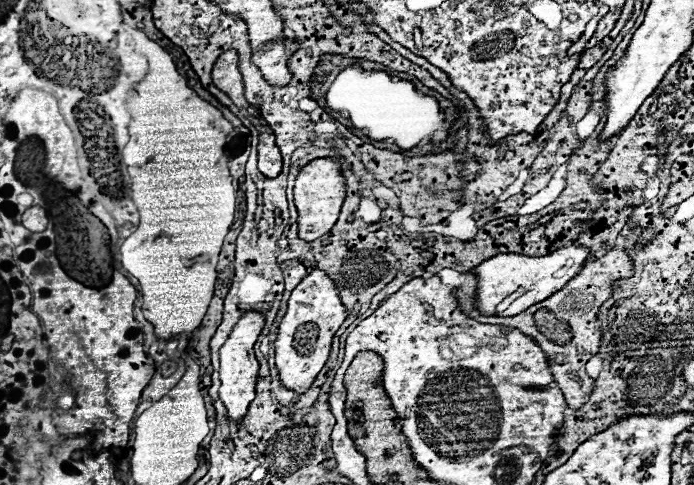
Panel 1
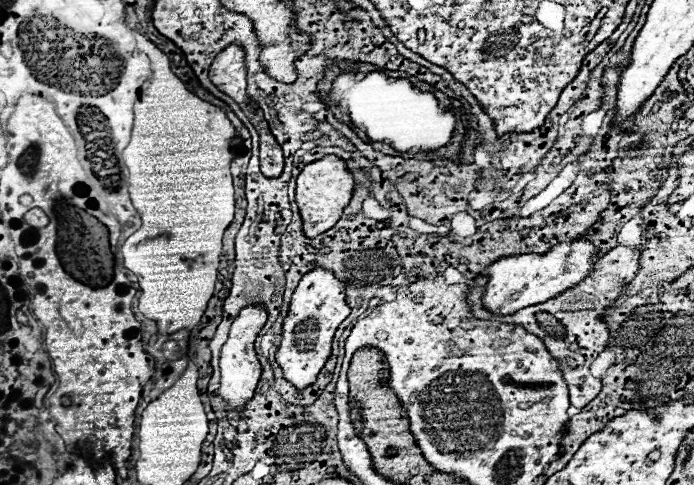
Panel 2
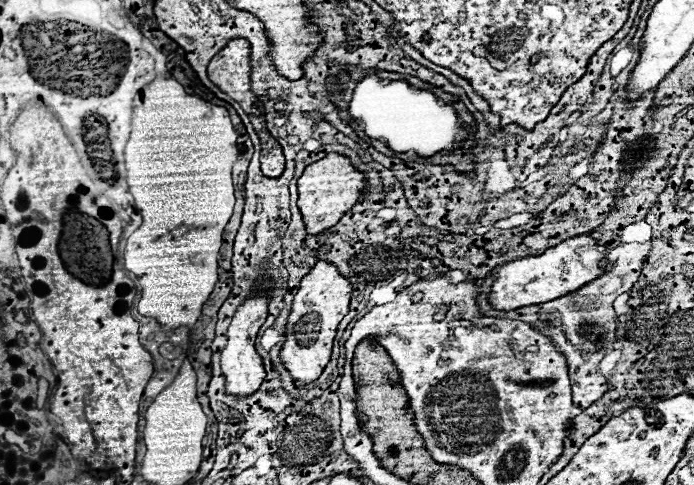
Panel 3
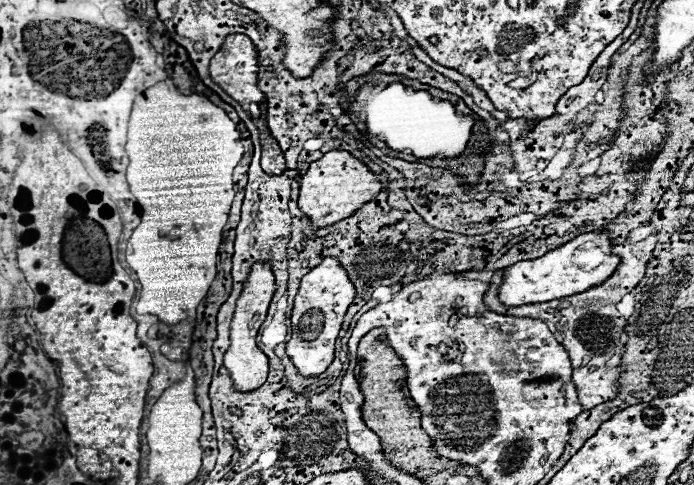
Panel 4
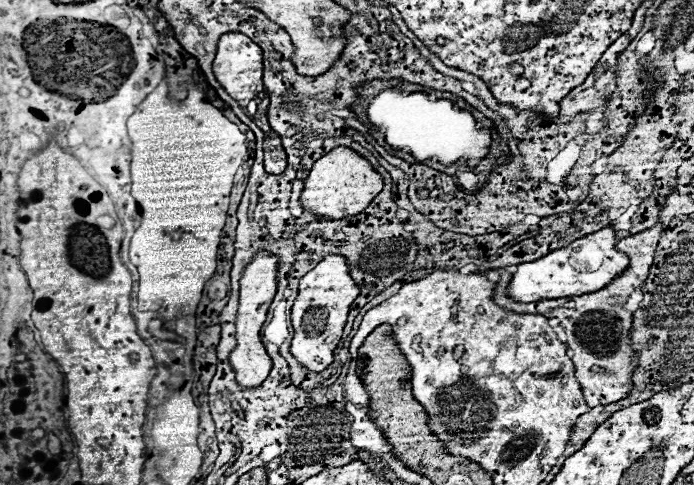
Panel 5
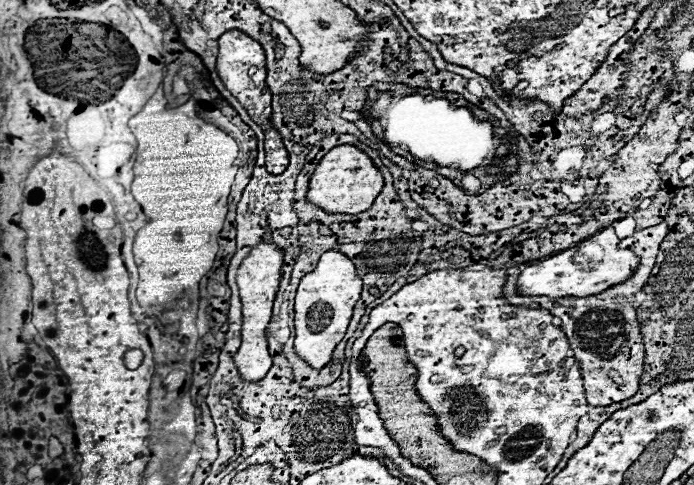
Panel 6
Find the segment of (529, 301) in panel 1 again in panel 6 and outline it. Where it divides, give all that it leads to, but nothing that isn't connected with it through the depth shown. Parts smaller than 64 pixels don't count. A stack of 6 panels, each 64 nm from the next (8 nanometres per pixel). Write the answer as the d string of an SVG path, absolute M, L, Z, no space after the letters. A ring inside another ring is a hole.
M604 228L598 234L574 244L568 250L556 252L544 260L528 264L518 280L516 288L518 294L524 296L550 296L550 298L564 298L564 296L594 296L608 290L614 284L624 282L638 266L638 256L630 250L618 248L618 236L614 228Z

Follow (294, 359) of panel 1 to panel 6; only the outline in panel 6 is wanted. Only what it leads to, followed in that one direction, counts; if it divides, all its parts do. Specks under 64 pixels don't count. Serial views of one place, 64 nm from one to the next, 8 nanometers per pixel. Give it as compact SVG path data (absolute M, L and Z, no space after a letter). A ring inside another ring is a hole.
M334 250L324 252L320 256L318 266L300 280L294 304L294 324L296 324L294 350L312 368L320 370L332 360L332 352L348 328L360 292L362 292L362 280L356 276L356 266L348 256Z

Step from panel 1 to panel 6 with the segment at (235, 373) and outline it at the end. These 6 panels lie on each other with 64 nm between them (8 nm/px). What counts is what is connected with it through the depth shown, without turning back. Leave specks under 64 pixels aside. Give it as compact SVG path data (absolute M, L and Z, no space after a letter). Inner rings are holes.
M262 242L250 250L250 254L244 258L244 262L238 268L236 278L240 286L240 298L242 298L242 344L232 360L240 372L240 378L246 382L262 380L272 366L272 358L268 354L268 342L266 342L266 328L272 316L274 296L278 292L282 264L284 258L282 252L276 248L276 244Z

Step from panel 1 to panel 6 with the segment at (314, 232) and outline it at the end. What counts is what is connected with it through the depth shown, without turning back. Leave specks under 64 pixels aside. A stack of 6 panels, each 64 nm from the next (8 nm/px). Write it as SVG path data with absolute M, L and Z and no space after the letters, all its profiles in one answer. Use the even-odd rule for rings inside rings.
M344 144L344 146L334 146L318 162L308 184L306 200L320 206L328 214L360 214L372 206L382 186L384 186L382 174L372 164L372 160L362 150Z

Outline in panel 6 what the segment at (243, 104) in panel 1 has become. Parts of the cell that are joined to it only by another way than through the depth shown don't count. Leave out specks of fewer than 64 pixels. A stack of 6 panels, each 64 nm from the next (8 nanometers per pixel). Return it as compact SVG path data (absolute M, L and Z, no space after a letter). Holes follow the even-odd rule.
M240 30L224 32L218 38L218 44L220 44L220 54L218 54L218 60L216 60L216 72L218 72L220 80L224 82L224 86L232 92L232 96L238 98L240 102L244 102L246 98L252 98L256 90L262 92L266 88L266 84L264 84L266 56L264 56L262 46Z

